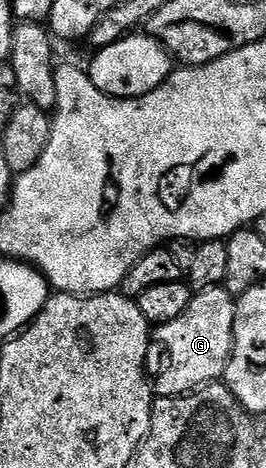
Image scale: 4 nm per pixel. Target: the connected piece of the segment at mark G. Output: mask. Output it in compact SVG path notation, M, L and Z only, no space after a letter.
M225 286L197 289L184 314L173 322L159 324L153 329L152 340L162 347L166 355L166 365L162 373L152 384L155 397L185 396L187 392L196 392L221 381L226 374L226 367L234 345L234 323L238 309L235 297L231 296Z

